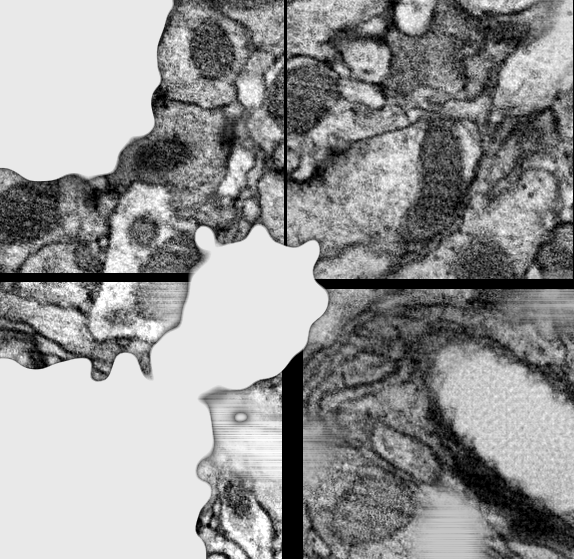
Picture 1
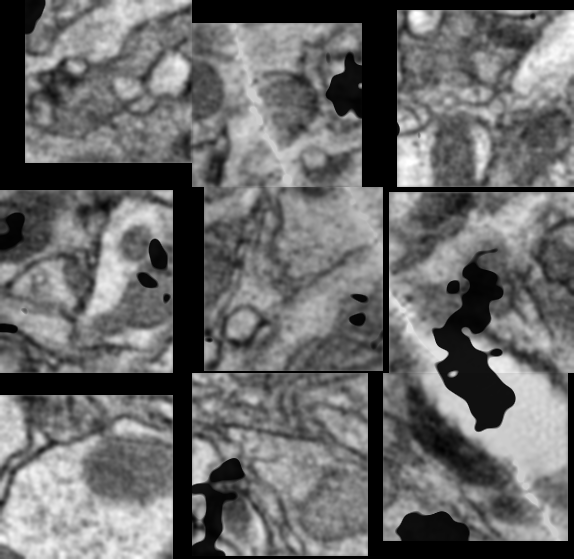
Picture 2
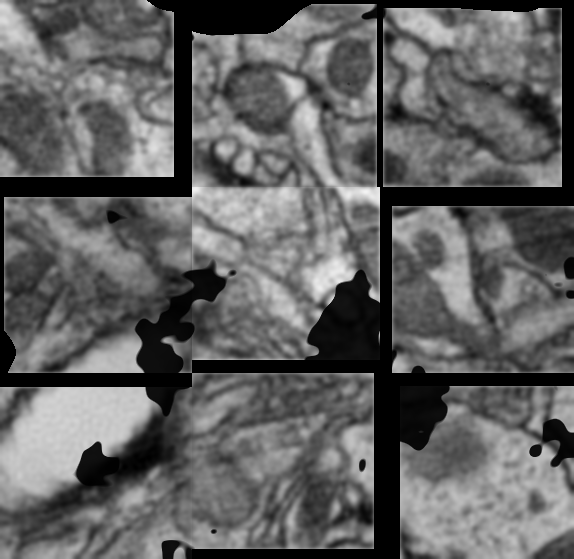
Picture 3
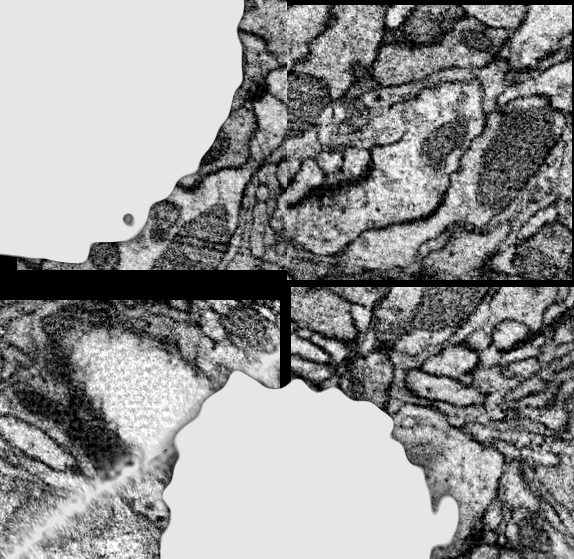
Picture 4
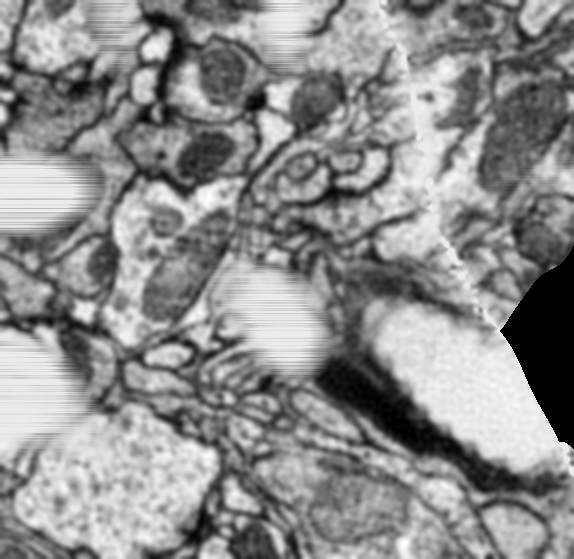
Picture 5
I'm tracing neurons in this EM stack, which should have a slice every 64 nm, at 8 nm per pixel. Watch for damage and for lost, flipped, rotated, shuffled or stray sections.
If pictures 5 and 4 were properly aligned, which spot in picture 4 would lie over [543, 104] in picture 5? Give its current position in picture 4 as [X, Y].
[536, 123]

